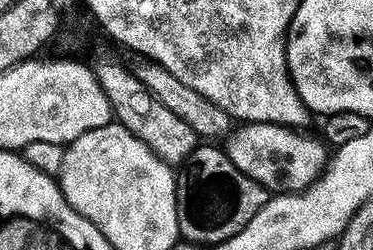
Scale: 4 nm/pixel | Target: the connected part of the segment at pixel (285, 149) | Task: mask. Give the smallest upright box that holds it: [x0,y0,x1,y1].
[224,122,328,194]

